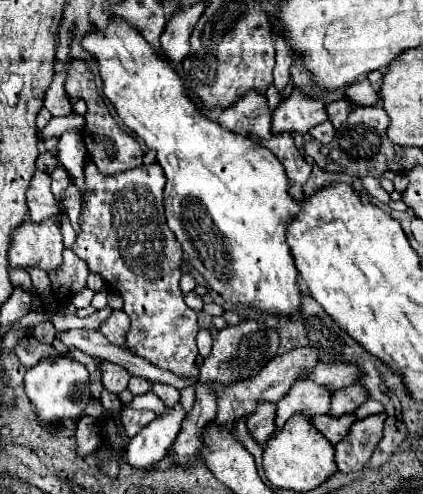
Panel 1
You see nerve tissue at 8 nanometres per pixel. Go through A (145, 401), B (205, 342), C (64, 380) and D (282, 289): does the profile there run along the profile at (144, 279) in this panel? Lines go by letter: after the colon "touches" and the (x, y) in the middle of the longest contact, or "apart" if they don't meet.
A: apart
B: touches (196, 341)
C: apart
D: touches (164, 210)

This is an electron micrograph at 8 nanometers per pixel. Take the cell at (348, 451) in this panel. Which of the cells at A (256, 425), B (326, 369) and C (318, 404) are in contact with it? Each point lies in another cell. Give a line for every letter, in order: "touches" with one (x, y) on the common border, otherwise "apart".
A: apart
B: apart
C: apart

